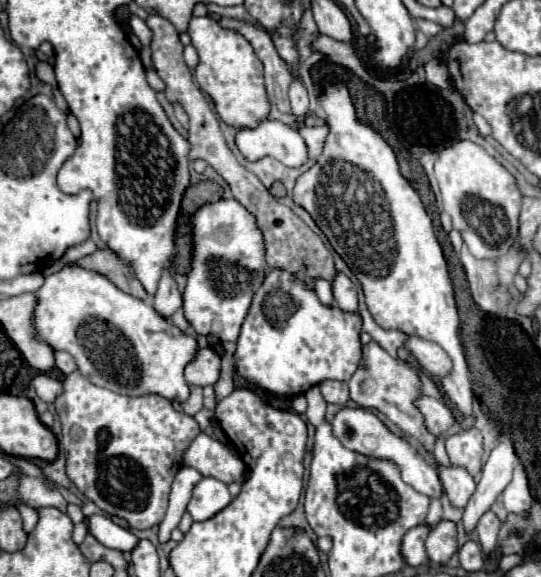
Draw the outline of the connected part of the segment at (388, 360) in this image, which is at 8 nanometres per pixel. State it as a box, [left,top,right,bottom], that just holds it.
[349,340,437,454]

